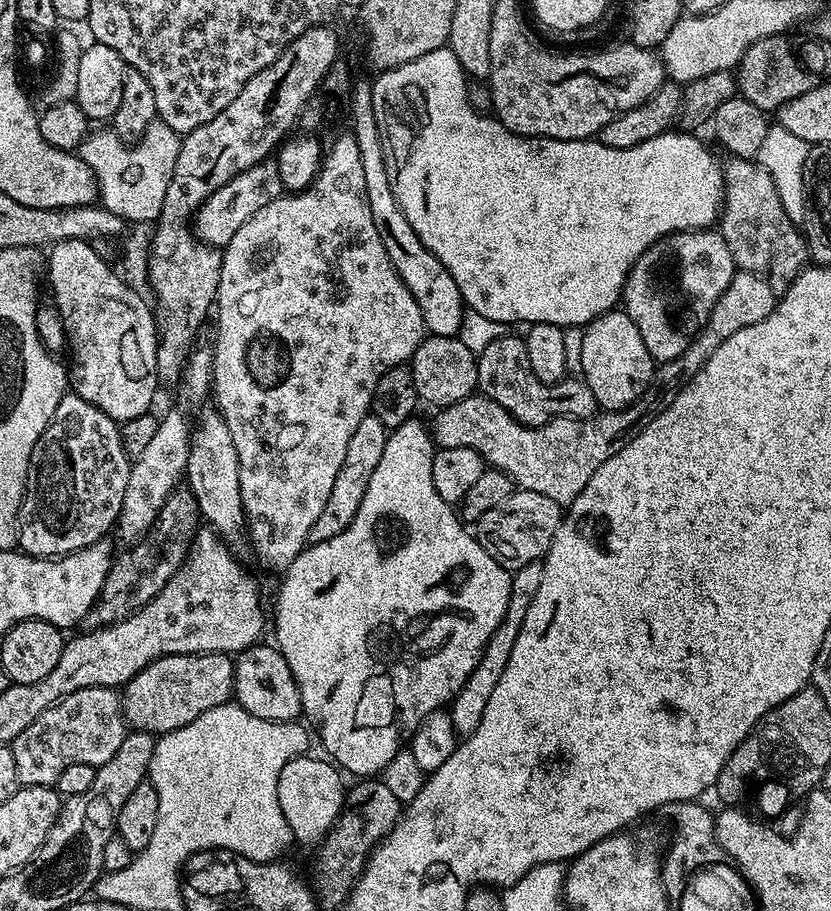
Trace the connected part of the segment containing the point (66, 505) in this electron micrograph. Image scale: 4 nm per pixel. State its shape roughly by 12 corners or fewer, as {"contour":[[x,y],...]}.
{"contour":[[65,394],[30,454],[16,542],[50,560],[105,539],[130,457]]}

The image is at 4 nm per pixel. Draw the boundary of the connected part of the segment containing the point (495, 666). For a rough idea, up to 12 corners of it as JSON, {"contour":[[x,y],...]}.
{"contour":[[542,563],[511,573],[498,630],[452,699],[457,737],[478,730],[522,618],[542,583]]}

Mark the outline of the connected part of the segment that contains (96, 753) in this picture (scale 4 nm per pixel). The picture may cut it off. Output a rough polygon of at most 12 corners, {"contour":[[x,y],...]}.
{"contour":[[79,688],[11,742],[24,786],[110,762],[126,735],[115,688]]}

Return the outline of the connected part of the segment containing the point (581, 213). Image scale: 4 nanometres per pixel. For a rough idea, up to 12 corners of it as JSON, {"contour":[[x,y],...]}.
{"contour":[[445,46],[372,80],[386,174],[465,305],[586,326],[708,230],[688,130],[519,136]]}

